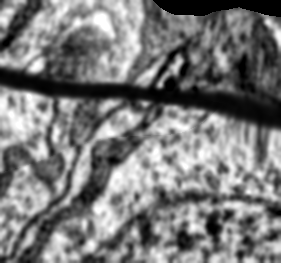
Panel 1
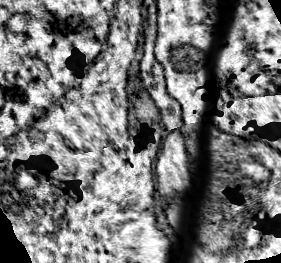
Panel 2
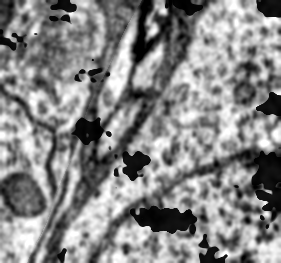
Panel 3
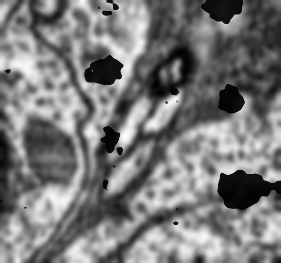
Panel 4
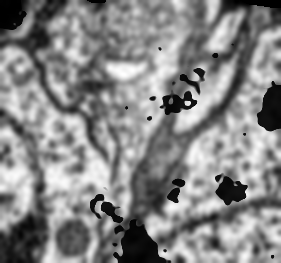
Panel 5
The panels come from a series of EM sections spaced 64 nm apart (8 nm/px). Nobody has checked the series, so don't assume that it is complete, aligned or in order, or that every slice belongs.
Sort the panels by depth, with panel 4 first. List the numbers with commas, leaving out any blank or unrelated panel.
4, 3, 1, 2, 5

